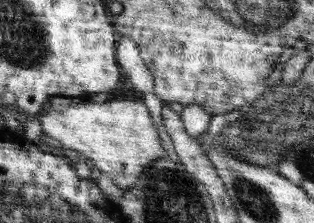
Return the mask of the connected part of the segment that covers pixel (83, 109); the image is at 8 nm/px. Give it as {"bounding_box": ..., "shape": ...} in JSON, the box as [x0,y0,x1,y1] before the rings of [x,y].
{"bounding_box":[38,100,165,190],"shape":[[[86,100],[60,110],[46,106],[46,112],[38,115],[42,132],[61,142],[64,148],[83,154],[92,167],[110,177],[116,186],[128,190],[165,152],[152,116],[143,102],[114,100],[100,105]]]}

